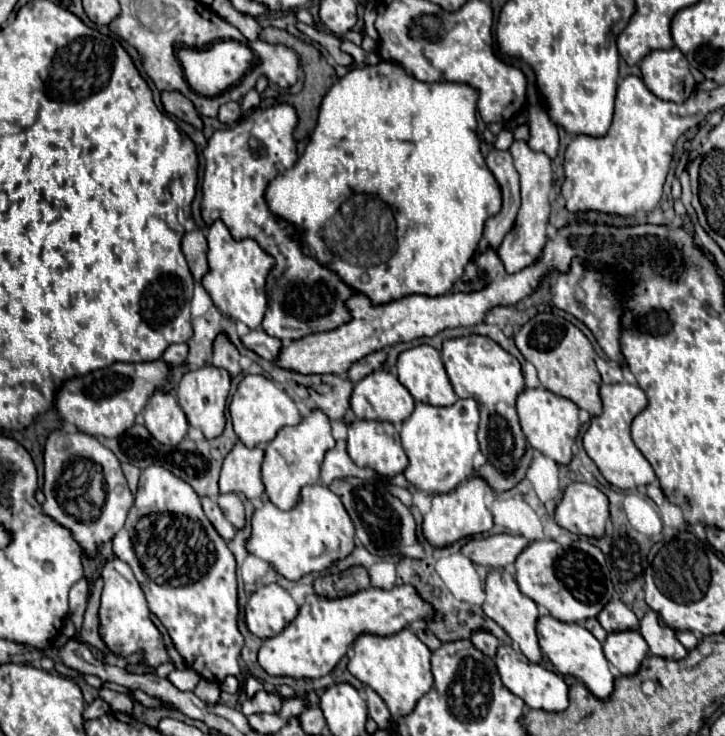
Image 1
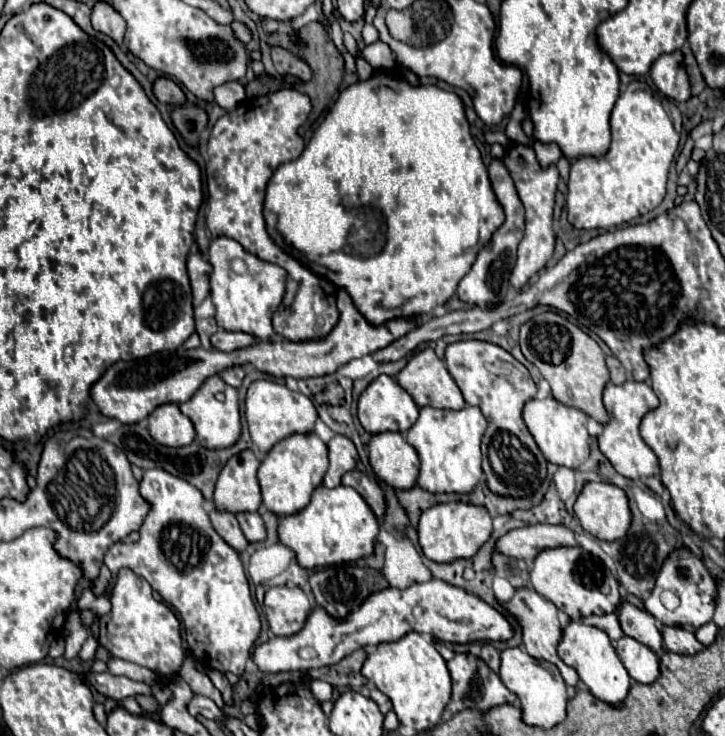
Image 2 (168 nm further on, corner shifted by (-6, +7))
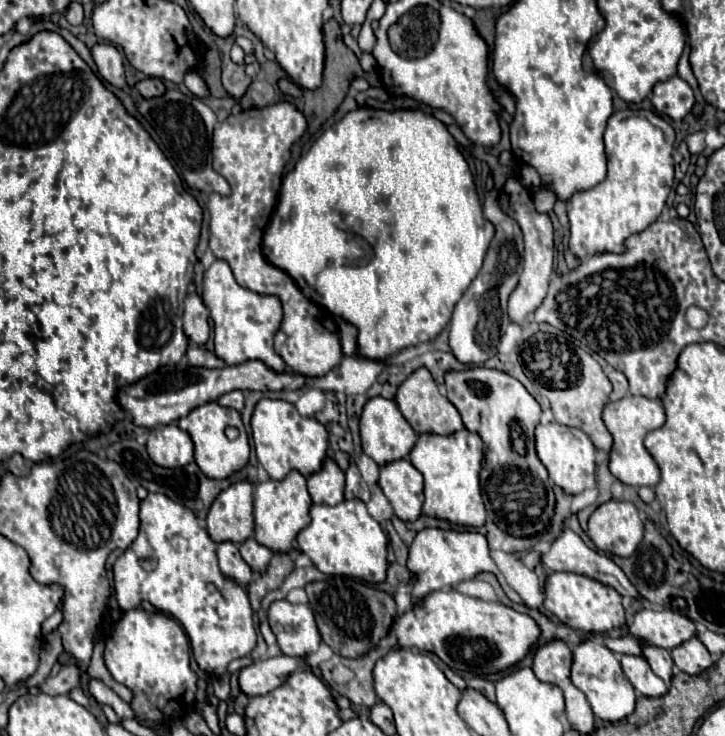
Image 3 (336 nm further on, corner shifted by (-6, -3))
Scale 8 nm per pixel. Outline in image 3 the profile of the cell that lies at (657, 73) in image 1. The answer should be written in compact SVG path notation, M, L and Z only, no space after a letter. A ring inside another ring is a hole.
M673 76L665 82L659 82L653 88L651 102L657 112L663 112L673 120L681 120L691 112L695 104L695 96L691 86L685 80L681 80L679 76Z

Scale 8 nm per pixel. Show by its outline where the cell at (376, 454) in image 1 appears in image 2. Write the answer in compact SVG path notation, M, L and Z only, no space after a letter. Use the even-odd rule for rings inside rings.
M401 432L371 434L367 442L373 472L389 486L407 490L417 482L419 456Z

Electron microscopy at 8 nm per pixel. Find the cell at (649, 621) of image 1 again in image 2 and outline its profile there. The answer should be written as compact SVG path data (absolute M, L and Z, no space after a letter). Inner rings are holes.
M663 626L661 634L663 634L663 644L667 646L669 652L697 654L703 648L697 642L697 638L693 636L693 632L689 632L689 630L681 630L681 628L675 628L675 626Z

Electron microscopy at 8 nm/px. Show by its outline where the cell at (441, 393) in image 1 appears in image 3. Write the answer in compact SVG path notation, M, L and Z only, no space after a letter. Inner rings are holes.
M419 368L415 370L397 390L395 402L401 410L401 414L405 416L405 420L411 424L411 428L417 434L439 434L439 436L451 436L453 432L463 430L463 422L461 416L457 412L457 408L439 394L439 388L431 376L431 372L427 368Z

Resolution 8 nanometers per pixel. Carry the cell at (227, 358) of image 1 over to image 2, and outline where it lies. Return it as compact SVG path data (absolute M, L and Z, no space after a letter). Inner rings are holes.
M231 366L231 368L225 368L219 376L221 376L229 386L239 388L239 386L241 386L241 380L243 380L243 376L245 376L245 370L243 370L243 366Z

